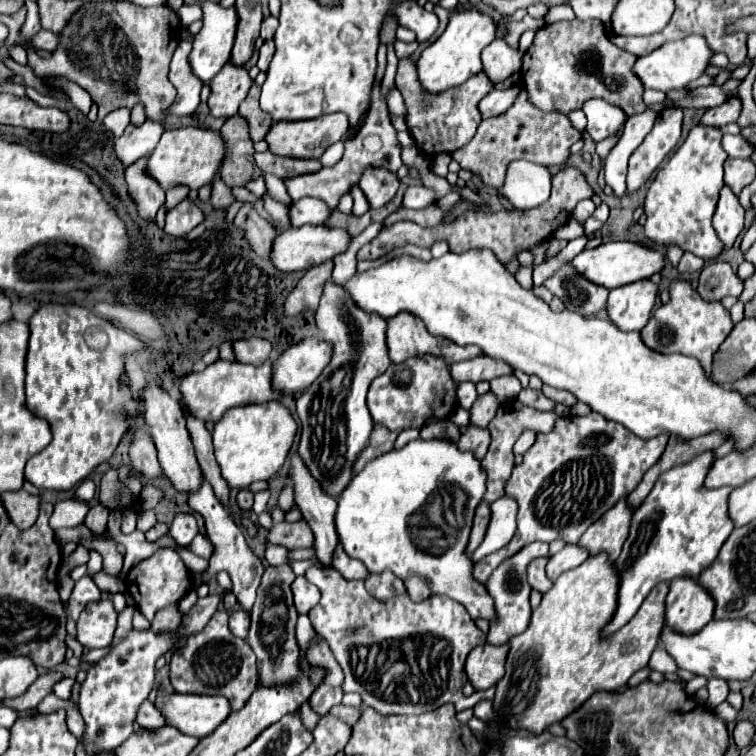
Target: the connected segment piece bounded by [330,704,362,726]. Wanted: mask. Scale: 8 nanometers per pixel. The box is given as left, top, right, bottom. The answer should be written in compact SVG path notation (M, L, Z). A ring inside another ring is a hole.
M334 706L332 710L330 710L330 714L334 714L334 716L338 716L342 722L346 722L346 724L350 724L350 726L354 726L358 720L360 720L360 710L356 710L354 706L350 708L350 706Z

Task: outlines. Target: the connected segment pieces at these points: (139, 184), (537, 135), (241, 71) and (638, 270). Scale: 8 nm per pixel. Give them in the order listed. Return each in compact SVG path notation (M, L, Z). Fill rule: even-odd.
M146 158L128 166L124 170L124 180L128 184L128 196L134 200L138 216L144 220L154 222L156 212L164 204L164 190L158 186L156 180L152 180L144 170Z
M526 90L520 92L514 106L490 122L480 122L476 136L456 150L452 158L460 164L462 170L470 170L482 180L482 184L502 190L508 162L512 160L530 160L544 166L566 166L570 160L570 146L582 138L582 134L570 124L568 116L560 112L542 112L530 102L526 102Z
M228 62L210 82L210 98L208 98L210 114L214 118L234 116L238 112L240 102L246 98L250 86L252 78L248 76L248 70Z
M606 242L600 244L594 250L584 250L574 258L574 268L586 276L588 280L592 280L594 284L600 284L608 290L624 286L624 284L632 284L638 280L646 280L652 278L654 274L662 272L664 268L664 254L652 248L646 248L642 244L636 242Z

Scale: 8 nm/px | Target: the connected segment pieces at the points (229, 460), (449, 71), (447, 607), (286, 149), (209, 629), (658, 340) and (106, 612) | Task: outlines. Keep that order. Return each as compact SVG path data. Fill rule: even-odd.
M276 400L236 406L236 410L228 410L228 414L224 414L224 418L220 418L212 430L214 454L222 478L230 488L248 488L256 480L268 480L286 462L296 430L298 426L292 414Z
M460 8L450 14L448 26L442 32L442 36L432 42L428 48L422 50L418 60L418 78L422 86L430 92L442 92L452 86L464 84L472 74L478 74L482 70L480 52L486 44L490 44L496 38L498 24L484 12L476 8Z
M310 566L304 576L308 578L308 582L318 586L322 594L316 608L308 612L308 618L314 630L328 640L338 664L342 666L342 672L344 672L342 690L358 692L362 696L364 706L370 706L380 714L422 714L428 710L436 710L446 702L452 702L460 712L466 708L474 708L476 702L480 700L494 698L494 688L486 692L476 692L470 698L464 698L462 694L464 660L472 648L486 642L486 636L460 602L444 598L440 594L438 596L432 594L422 602L412 602L408 594L398 594L388 600L378 600L366 592L362 580L346 580L334 568ZM360 646L364 646L366 650L376 648L378 652L358 654Z
M326 114L314 120L300 120L300 122L276 122L270 126L266 134L266 142L270 152L278 156L292 156L292 158L320 158L320 154L342 140L348 132L348 118L346 114Z
M218 610L208 626L188 638L170 660L170 684L180 694L220 694L230 700L232 712L240 710L250 694L258 686L258 666L256 666L256 654L248 650L246 640L240 640L232 636L228 628L228 612Z
M674 280L670 284L670 302L658 306L652 312L652 318L648 320L640 336L644 344L654 352L684 354L684 356L696 358L702 364L706 376L710 378L712 358L732 328L734 328L734 322L730 318L730 312L720 302L702 300L700 294L686 280Z
M110 600L88 604L76 622L76 640L84 648L106 648L116 630L116 610Z

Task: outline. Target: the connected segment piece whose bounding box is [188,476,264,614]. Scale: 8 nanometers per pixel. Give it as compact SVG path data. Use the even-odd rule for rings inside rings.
M202 476L202 486L200 486L196 492L190 492L190 494L188 494L188 506L204 516L208 540L210 540L212 546L214 546L214 552L212 552L212 556L210 556L210 560L208 560L209 567L202 573L203 583L207 583L218 572L226 570L226 572L230 574L230 578L232 578L232 594L236 596L238 606L250 614L250 612L252 612L254 598L256 598L256 588L258 588L260 578L262 578L262 572L264 572L262 562L250 552L248 544L246 544L246 540L244 540L242 530L240 530L240 528L236 526L236 522L230 518L230 514L226 512L226 508L222 506L222 502L216 498L212 486L208 486L208 482L206 482L204 476Z

